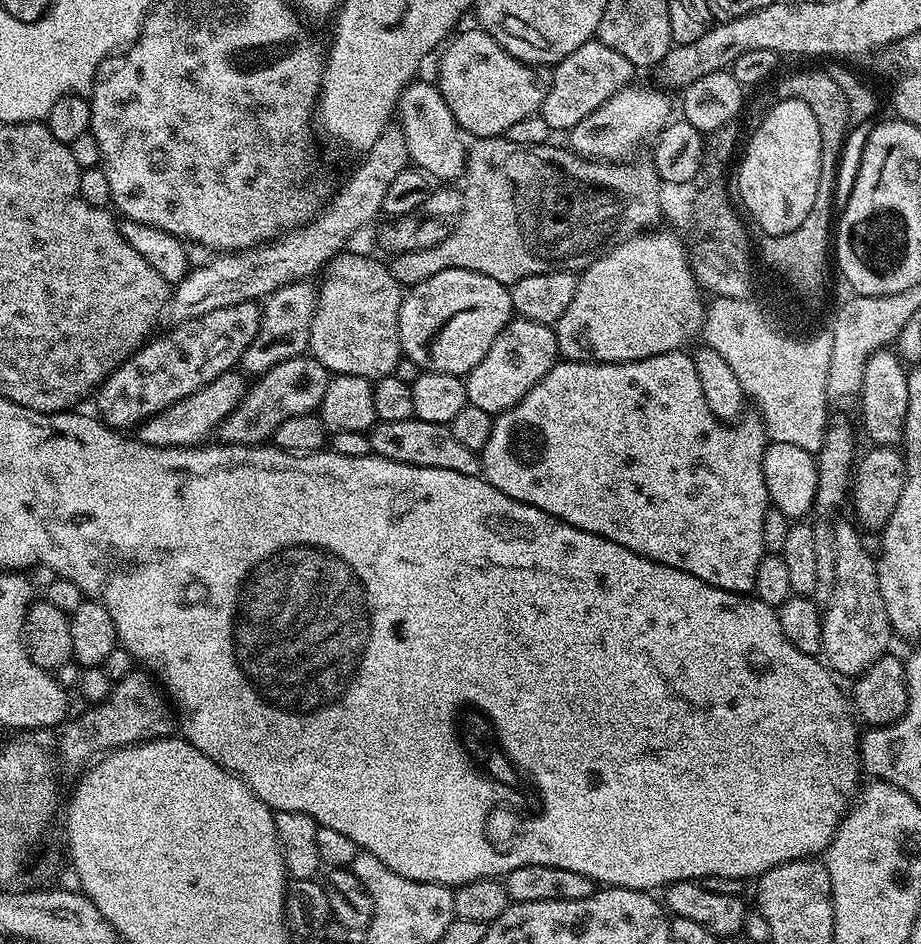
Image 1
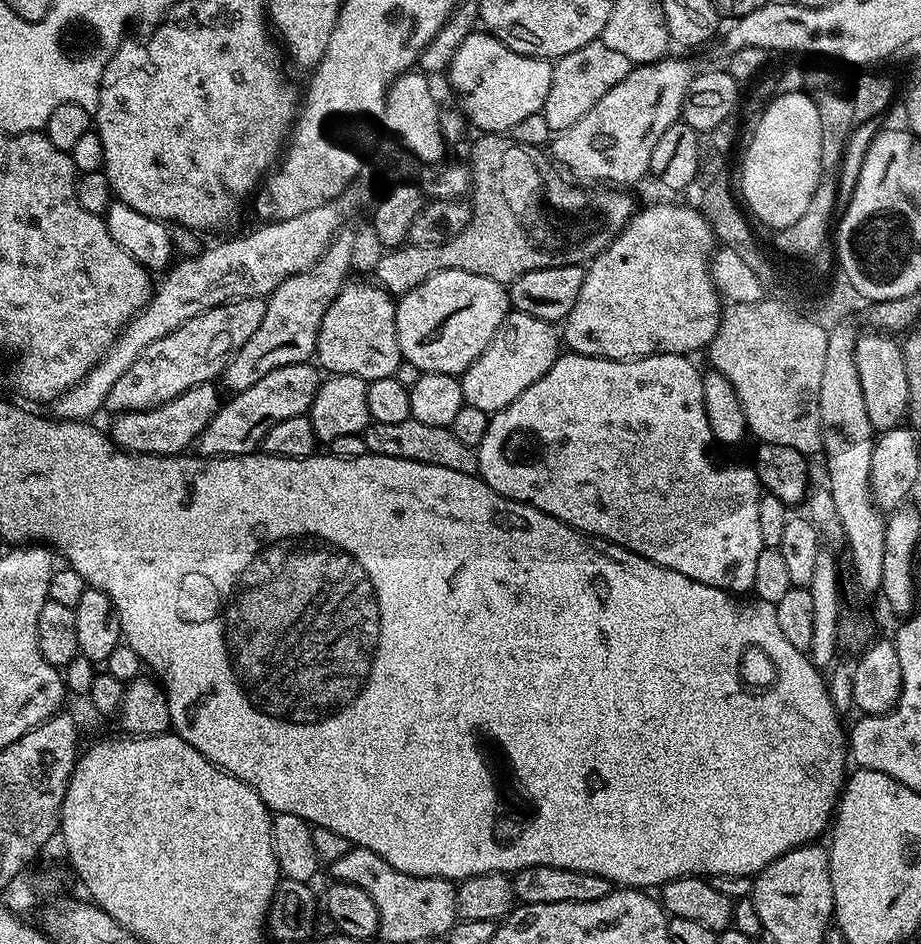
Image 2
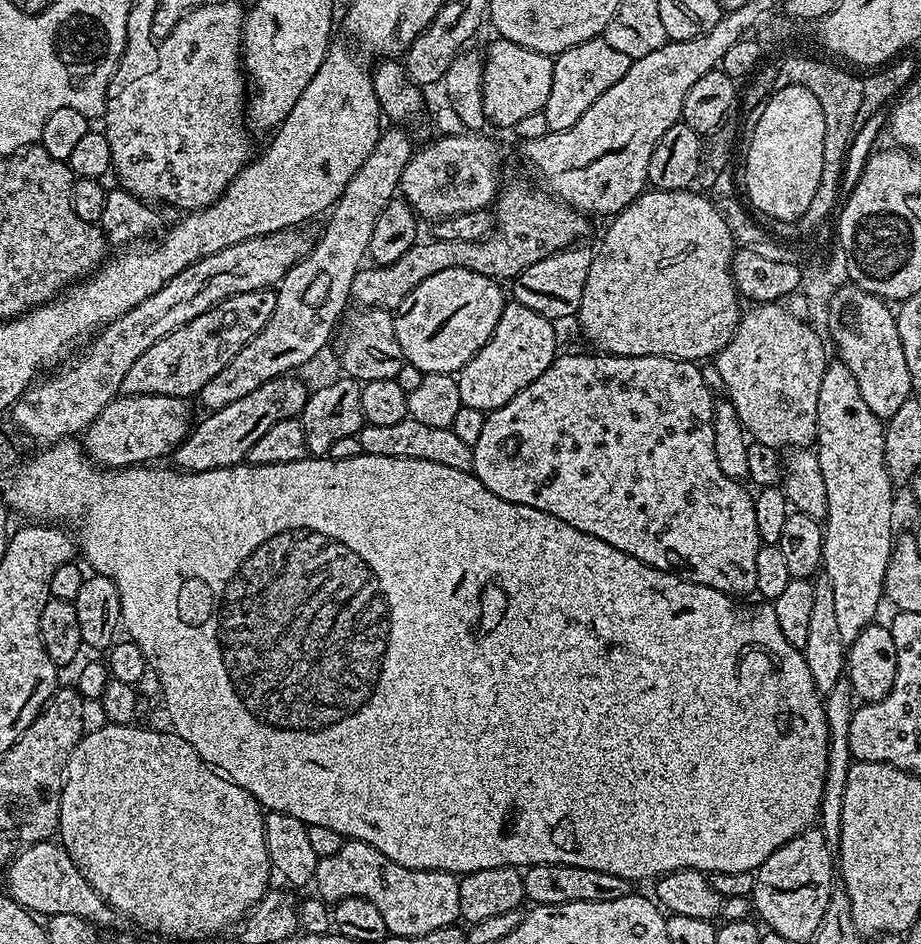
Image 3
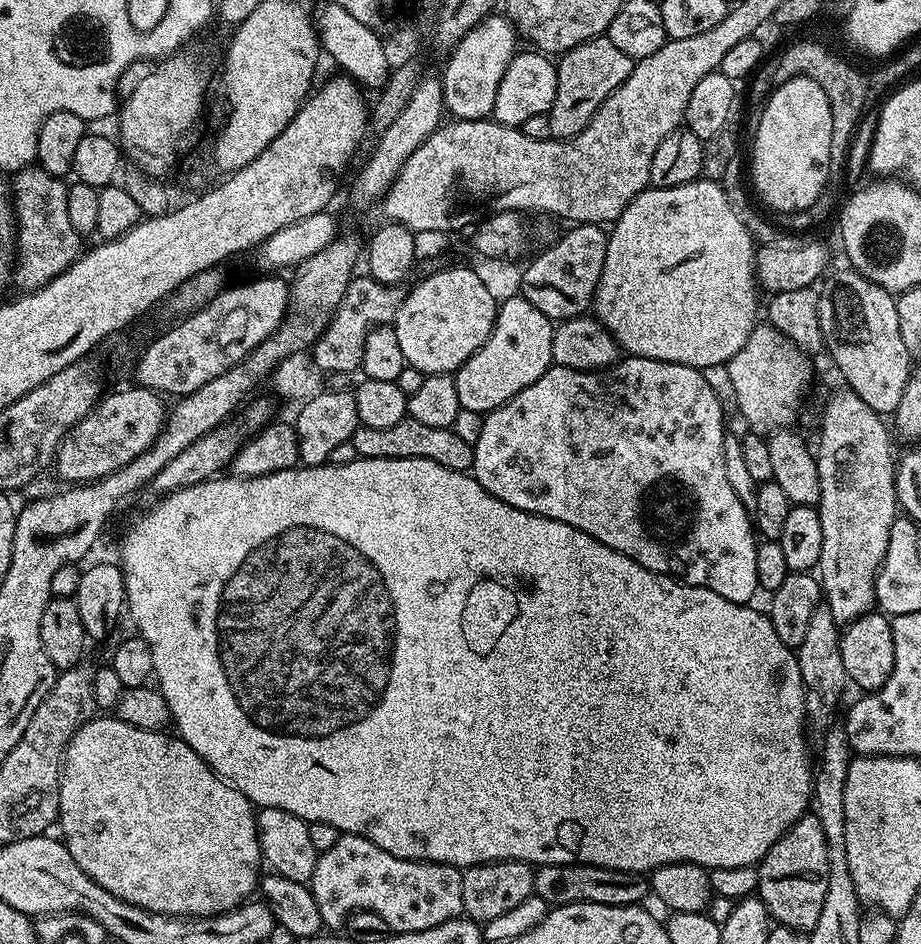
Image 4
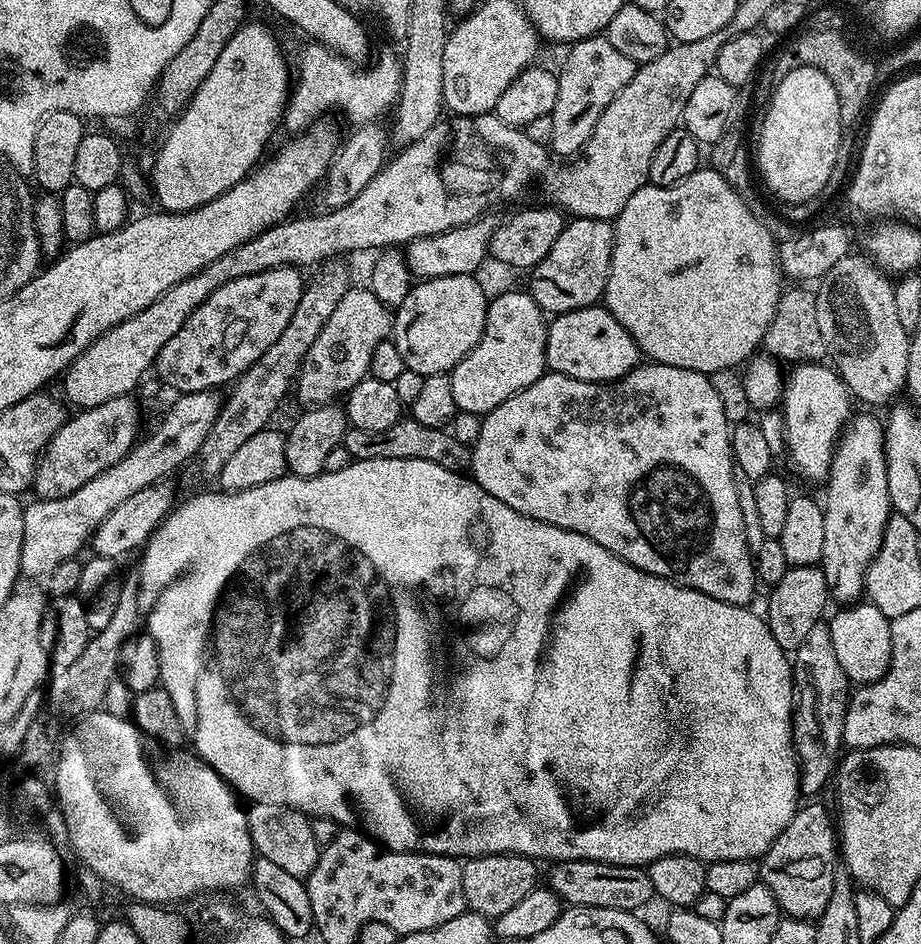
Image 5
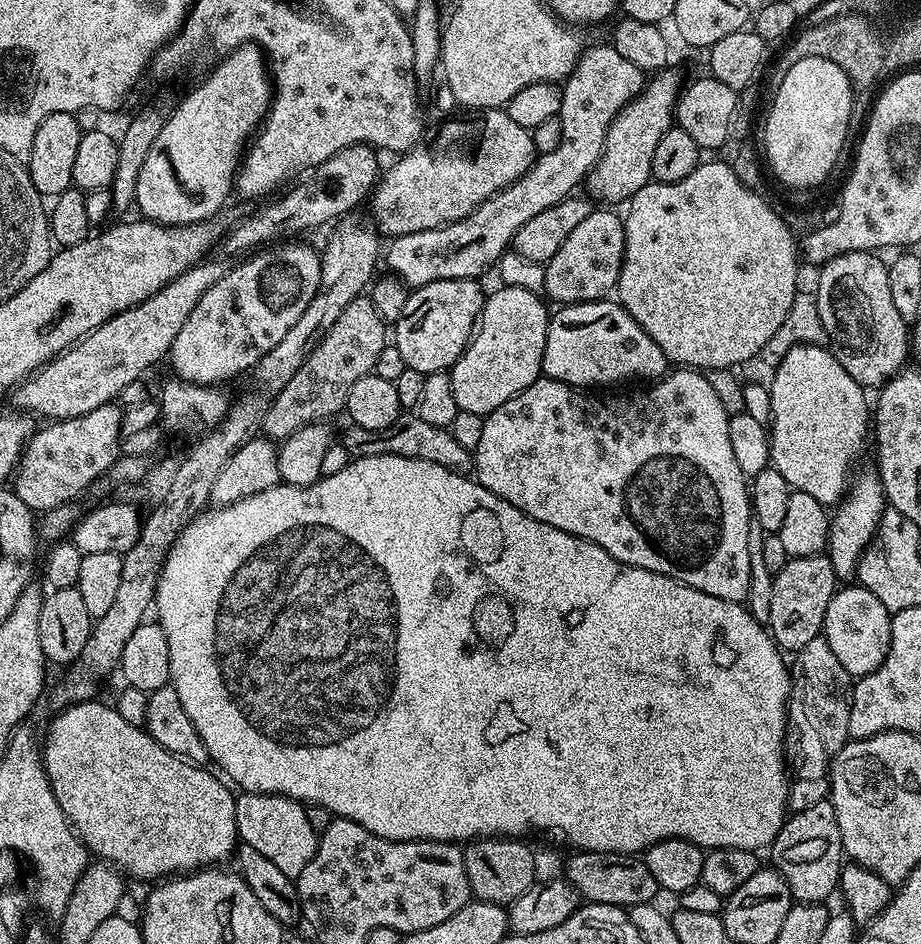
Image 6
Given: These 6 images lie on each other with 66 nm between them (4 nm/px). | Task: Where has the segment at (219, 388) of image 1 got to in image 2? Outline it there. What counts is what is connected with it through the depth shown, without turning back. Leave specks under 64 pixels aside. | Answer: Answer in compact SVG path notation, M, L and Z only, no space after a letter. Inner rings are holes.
M215 383L199 384L186 394L178 394L178 398L170 398L170 402L159 404L146 410L122 412L110 429L113 444L125 452L137 452L143 456L178 456L189 451L188 448L199 441L202 430L214 418L214 414L222 403L221 397L216 397Z

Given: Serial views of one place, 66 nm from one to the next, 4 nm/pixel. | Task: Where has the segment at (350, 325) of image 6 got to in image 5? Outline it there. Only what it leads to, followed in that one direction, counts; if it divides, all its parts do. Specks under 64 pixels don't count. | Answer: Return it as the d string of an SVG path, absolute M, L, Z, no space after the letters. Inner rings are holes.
M367 286L349 287L348 292L342 294L342 302L338 302L330 318L326 318L326 326L318 330L318 338L314 338L314 346L310 346L304 363L300 365L300 371L294 381L294 396L296 392L297 398L304 403L304 406L331 404L339 401L355 384L362 382L371 373L374 350L378 350L383 340L391 337L393 319L393 309L384 305L373 294L371 288Z

